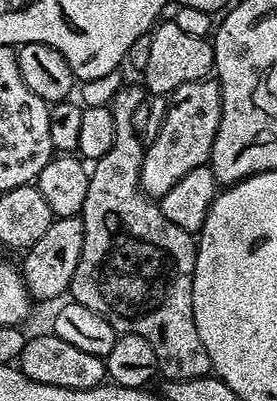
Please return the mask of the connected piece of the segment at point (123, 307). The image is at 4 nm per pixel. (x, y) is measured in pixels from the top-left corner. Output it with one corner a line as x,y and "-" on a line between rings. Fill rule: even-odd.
120,85
110,102
113,116
113,148
105,156
94,159
90,171
89,192
85,192
82,219
85,240
81,248
81,260
77,260
77,272
73,272
70,297
85,308
93,308
97,316
105,316
119,334
136,334
141,340
149,340
157,356
159,374
168,382
206,378
212,373
209,352
197,336
197,320
193,320
193,276
195,275
196,239
185,228
177,228
159,211
159,204
139,185
139,173
143,163
144,139
135,135
135,113
143,106
142,85

